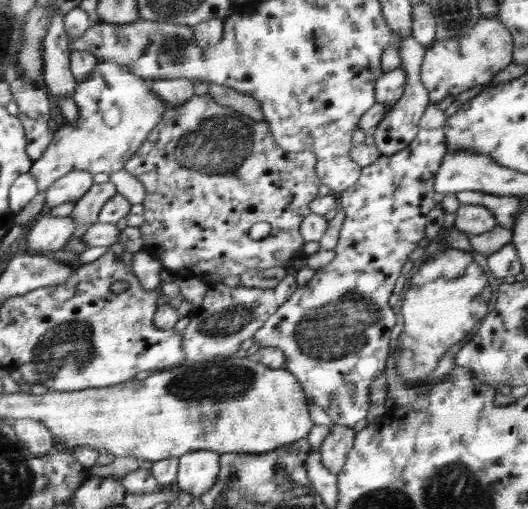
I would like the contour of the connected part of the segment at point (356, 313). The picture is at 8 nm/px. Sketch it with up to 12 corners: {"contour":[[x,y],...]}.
{"contour":[[445,130],[337,194],[334,259],[253,335],[331,423],[368,415]]}

